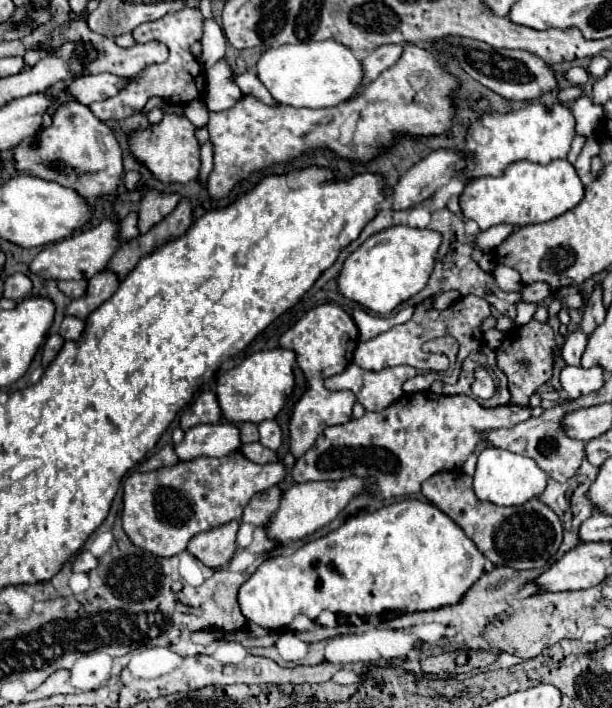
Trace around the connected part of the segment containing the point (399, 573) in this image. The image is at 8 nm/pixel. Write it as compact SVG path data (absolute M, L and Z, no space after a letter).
M406 498L368 514L350 516L338 530L304 544L292 556L274 556L260 564L260 568L242 584L238 602L248 622L264 628L284 628L294 616L304 614L316 618L322 610L342 614L386 614L386 612L420 612L440 606L456 604L460 596L484 572L484 556L476 544L440 512L434 504L416 498Z

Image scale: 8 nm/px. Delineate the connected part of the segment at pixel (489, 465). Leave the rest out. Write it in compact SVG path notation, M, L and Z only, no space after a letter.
M496 446L484 448L478 454L478 464L474 472L474 490L480 500L498 506L522 506L530 498L538 498L546 490L548 480L550 476L544 470L540 470L538 464L528 456L520 456Z

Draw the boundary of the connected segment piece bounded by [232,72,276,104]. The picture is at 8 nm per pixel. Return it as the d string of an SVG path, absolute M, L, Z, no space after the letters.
M242 72L242 74L234 74L232 80L240 86L240 90L244 94L252 94L258 100L262 100L264 104L276 104L274 98L270 96L270 92L264 88L264 84L258 80L258 76L254 72Z

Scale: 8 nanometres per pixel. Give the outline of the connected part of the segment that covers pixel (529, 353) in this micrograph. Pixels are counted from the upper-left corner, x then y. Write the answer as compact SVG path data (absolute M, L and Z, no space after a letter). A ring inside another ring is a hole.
M532 320L526 326L514 326L512 330L508 330L502 346L496 350L496 362L508 376L508 388L512 392L512 404L528 406L530 396L544 382L548 382L552 378L554 348L556 348L556 338L554 338L554 330L548 324ZM522 360L526 360L526 366L520 364Z

